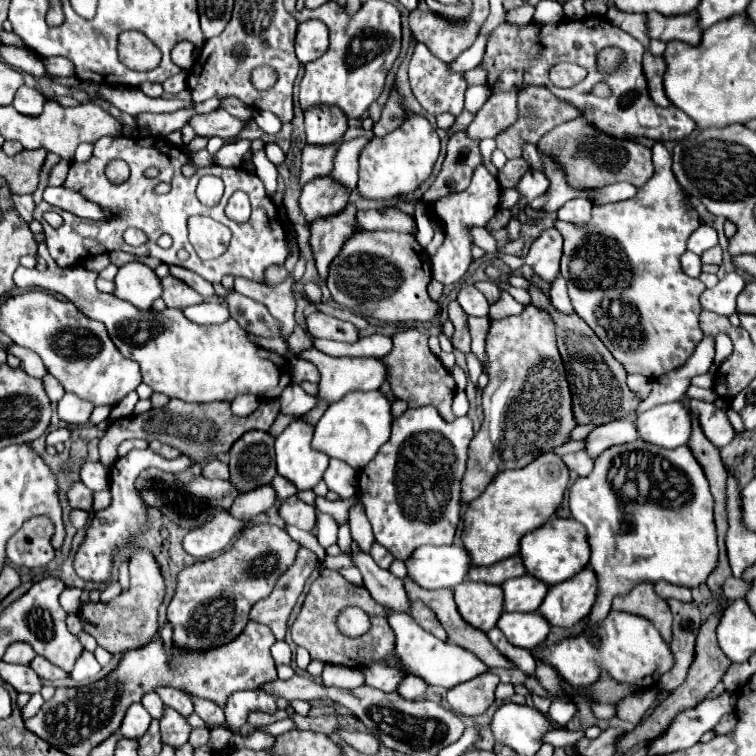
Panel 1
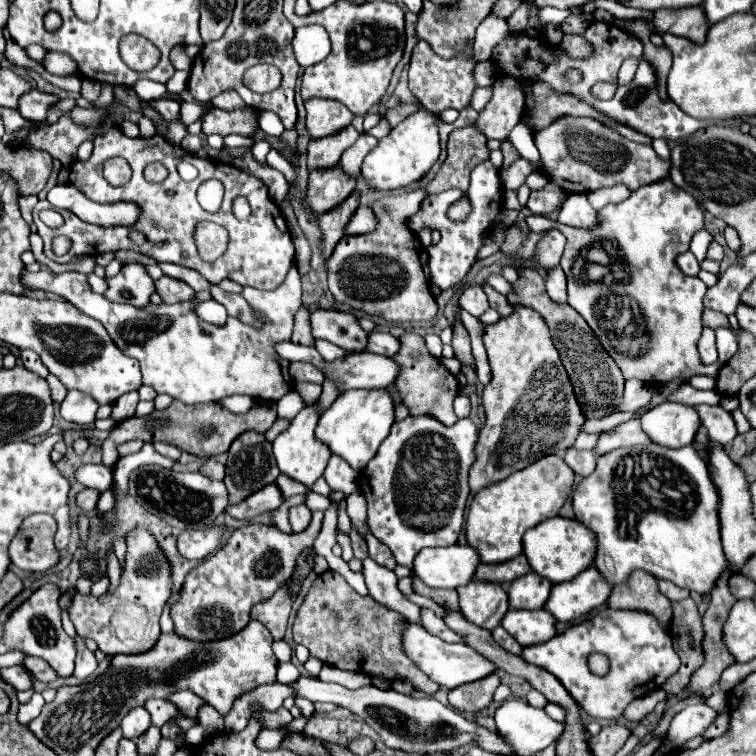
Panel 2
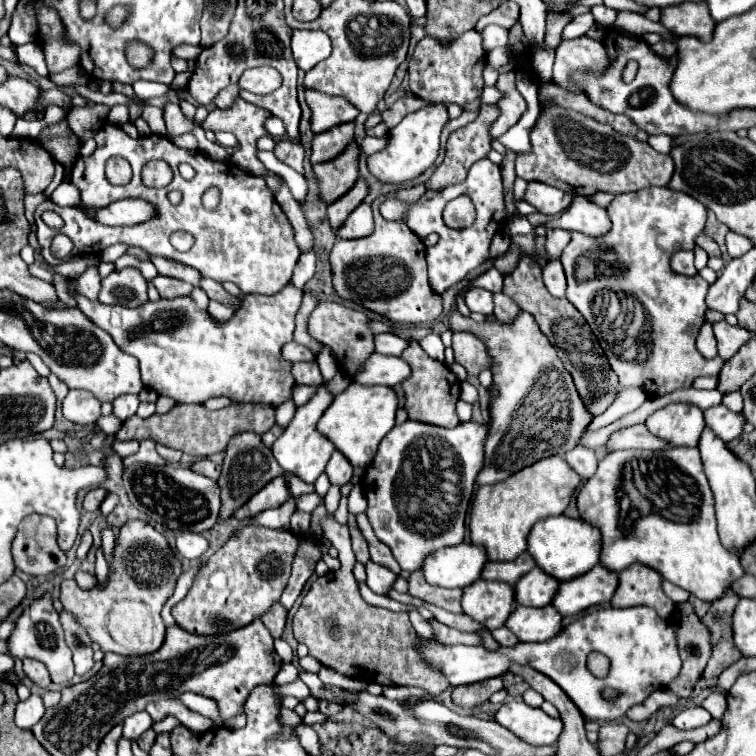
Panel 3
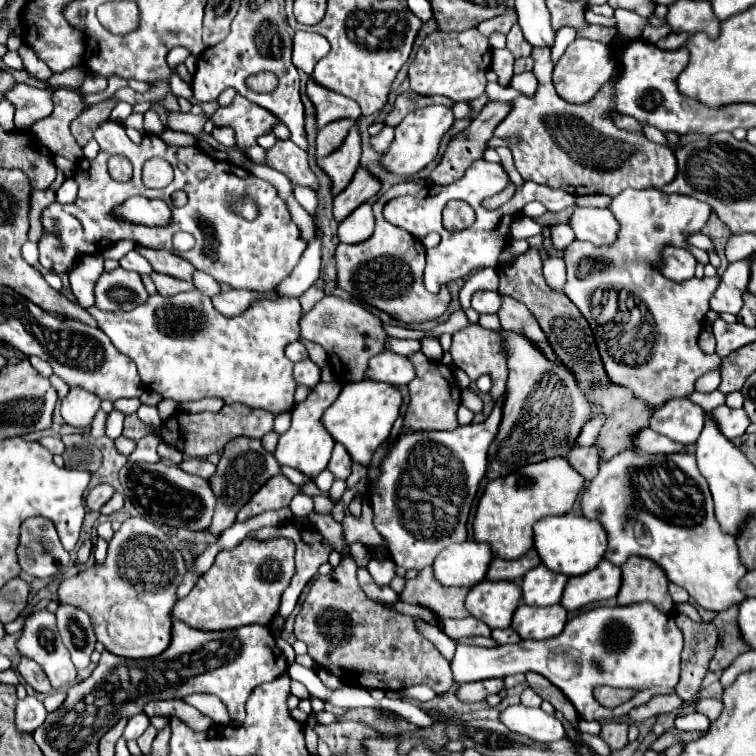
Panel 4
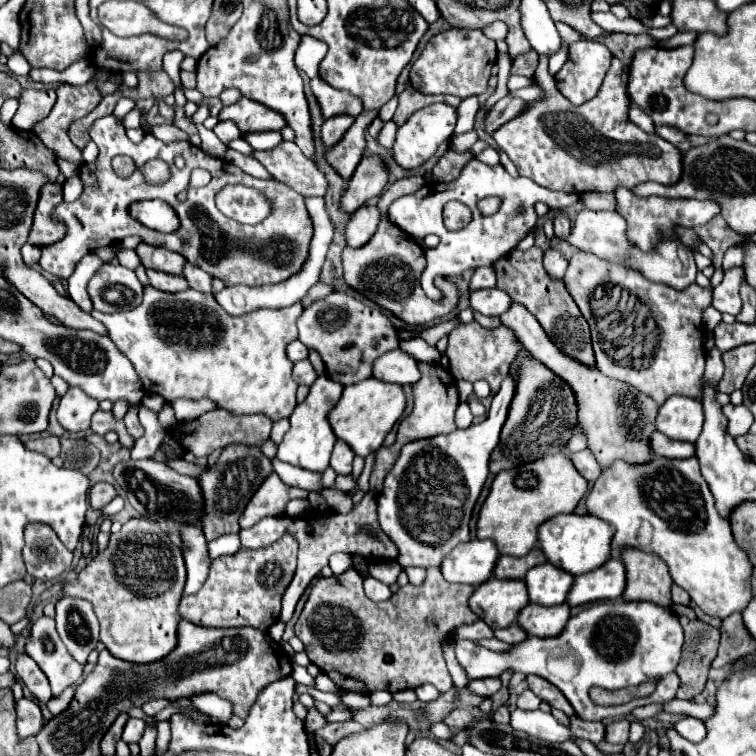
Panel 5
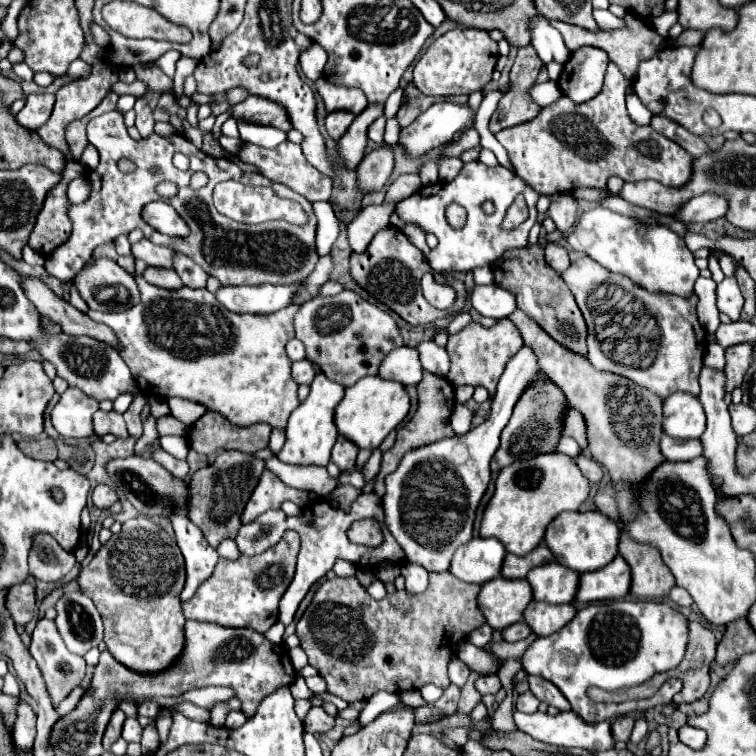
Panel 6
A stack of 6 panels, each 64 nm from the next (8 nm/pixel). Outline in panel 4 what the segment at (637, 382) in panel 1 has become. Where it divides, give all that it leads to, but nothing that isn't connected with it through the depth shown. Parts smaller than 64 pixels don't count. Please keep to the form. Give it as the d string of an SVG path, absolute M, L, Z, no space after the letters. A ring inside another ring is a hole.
M598 416L598 418L590 420L590 422L580 430L580 434L578 434L578 438L576 438L576 446L592 446L592 444L594 444L594 436L596 436L598 430L602 428L602 424L604 424L604 416Z

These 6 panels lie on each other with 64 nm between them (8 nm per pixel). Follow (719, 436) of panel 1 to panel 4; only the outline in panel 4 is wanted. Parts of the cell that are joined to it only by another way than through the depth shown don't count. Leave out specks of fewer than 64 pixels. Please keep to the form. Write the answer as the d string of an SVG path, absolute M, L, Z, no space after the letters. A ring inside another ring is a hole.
M726 404L724 406L718 406L712 410L712 414L716 416L718 424L720 424L720 430L722 434L732 440L736 436L742 436L746 432L746 428L750 426L750 418L748 414L744 412L744 408L740 410L734 410L734 408L728 408Z

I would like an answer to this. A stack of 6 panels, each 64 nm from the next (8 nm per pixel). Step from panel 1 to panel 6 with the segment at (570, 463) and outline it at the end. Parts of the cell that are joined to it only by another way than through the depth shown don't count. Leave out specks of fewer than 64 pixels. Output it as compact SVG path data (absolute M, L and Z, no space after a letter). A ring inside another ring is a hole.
M580 454L580 456L576 458L576 462L578 462L578 468L582 470L582 474L584 474L590 482L598 484L598 482L602 480L604 472L602 472L602 466L600 466L598 462L594 462L592 458L588 458L586 454Z

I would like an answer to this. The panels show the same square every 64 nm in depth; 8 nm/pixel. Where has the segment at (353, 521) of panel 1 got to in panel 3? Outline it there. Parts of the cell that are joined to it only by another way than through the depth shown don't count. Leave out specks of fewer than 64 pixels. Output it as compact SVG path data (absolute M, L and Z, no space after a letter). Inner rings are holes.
M356 484L348 496L348 510L352 514L366 512L366 496L364 496L364 490L360 488L360 484Z

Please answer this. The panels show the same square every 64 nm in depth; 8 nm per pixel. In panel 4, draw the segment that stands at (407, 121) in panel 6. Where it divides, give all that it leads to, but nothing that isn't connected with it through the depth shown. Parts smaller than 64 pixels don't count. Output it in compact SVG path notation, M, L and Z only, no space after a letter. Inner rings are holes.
M412 90L402 92L402 94L398 94L398 98L396 98L396 102L394 102L392 114L386 118L386 124L398 126L398 124L404 120L406 114L414 112L416 108L424 108L424 106L428 106L428 104L452 106L454 100L450 100L450 98L446 98L446 96L420 96L420 94L412 92Z

